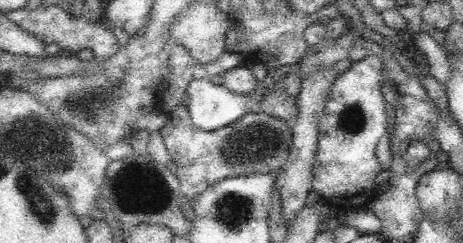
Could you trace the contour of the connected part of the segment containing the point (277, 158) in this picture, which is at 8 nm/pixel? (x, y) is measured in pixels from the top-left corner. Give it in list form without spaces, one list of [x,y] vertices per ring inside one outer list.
[[[177,105],[173,111],[166,113],[164,120],[164,126],[159,131],[165,140],[173,173],[179,180],[180,192],[185,194],[191,203],[205,188],[217,181],[252,174],[276,175],[283,167],[283,163],[287,161],[291,149],[292,123],[269,115],[261,109],[247,113],[235,123],[215,129],[215,131],[197,129],[190,120],[188,109],[182,105]]]

